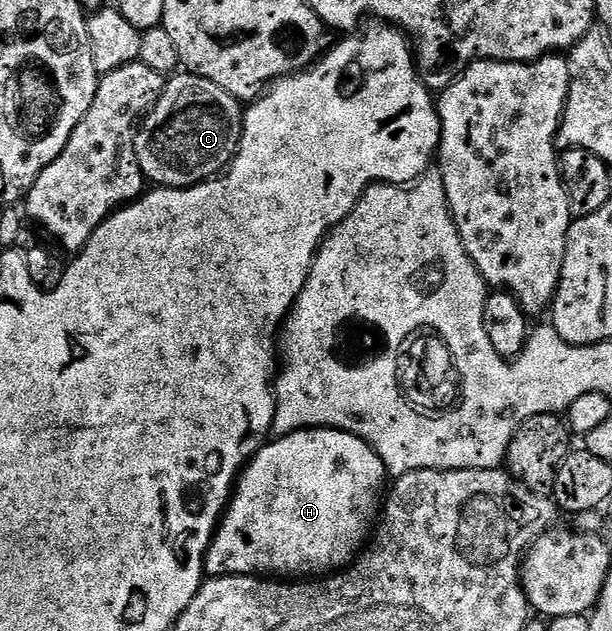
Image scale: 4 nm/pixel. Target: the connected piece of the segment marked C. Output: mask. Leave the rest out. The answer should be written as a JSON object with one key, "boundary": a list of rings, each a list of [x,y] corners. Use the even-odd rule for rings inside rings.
{"boundary":[[[191,72],[167,79],[156,105],[139,123],[136,155],[145,179],[153,187],[185,190],[223,175],[240,149],[244,110],[230,92]]]}

